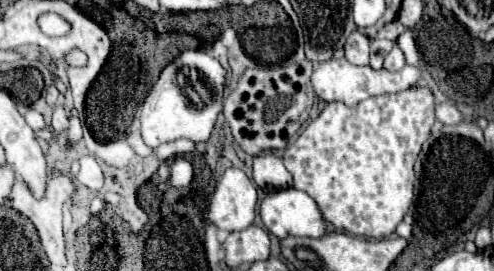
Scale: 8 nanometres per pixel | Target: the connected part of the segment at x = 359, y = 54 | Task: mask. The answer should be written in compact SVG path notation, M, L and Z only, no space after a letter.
M355 30L353 34L349 34L343 50L345 50L345 58L351 62L351 64L359 64L359 66L365 66L369 64L369 44L371 44L371 38L365 36L363 32Z

